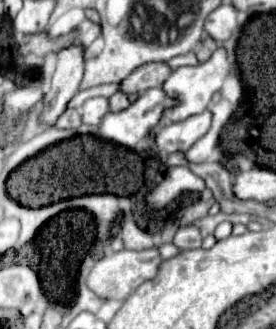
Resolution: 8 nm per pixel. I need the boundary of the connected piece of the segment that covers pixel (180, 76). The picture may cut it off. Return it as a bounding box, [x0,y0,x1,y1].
[164,47,232,121]

